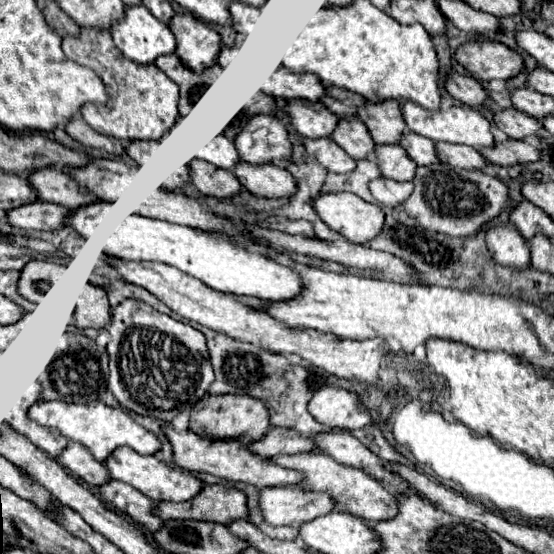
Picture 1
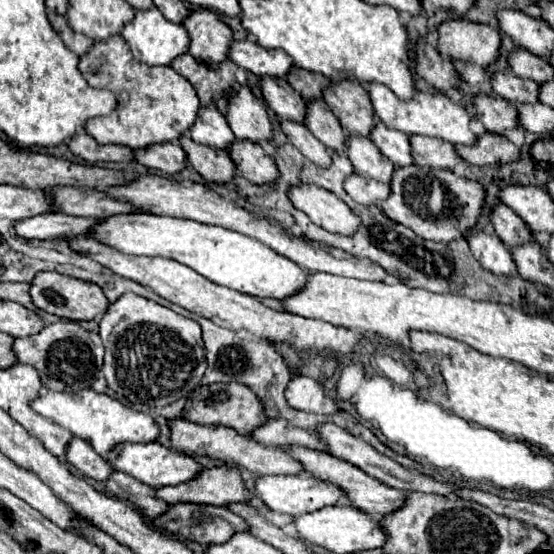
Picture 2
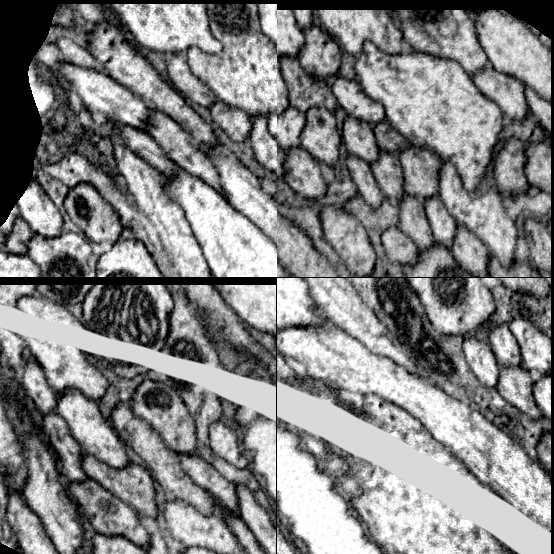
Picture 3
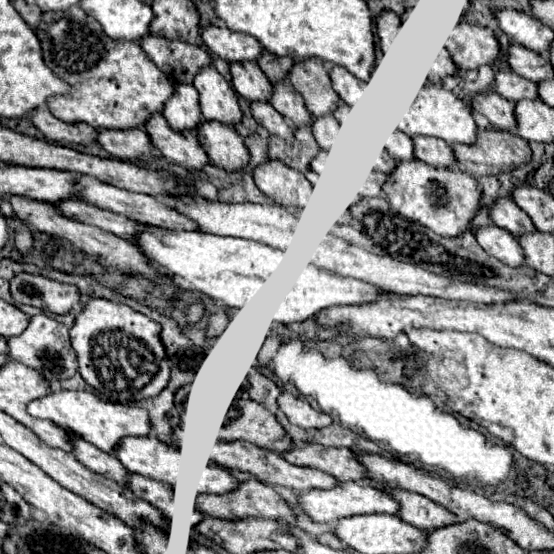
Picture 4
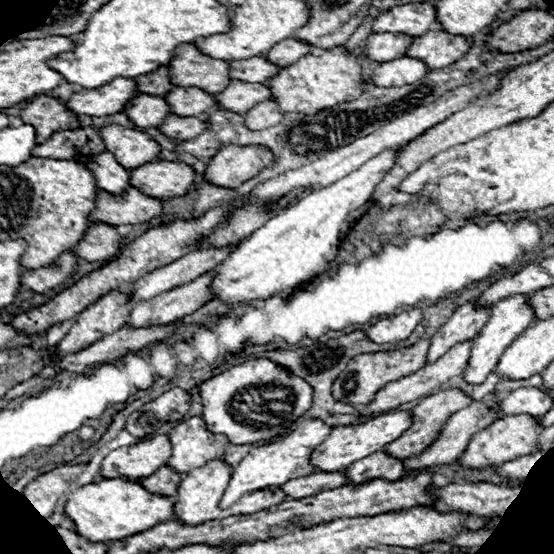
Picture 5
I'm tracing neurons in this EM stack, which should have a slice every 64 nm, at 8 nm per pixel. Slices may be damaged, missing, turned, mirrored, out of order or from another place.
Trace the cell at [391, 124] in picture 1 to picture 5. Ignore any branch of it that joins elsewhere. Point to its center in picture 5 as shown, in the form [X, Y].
[191, 67]

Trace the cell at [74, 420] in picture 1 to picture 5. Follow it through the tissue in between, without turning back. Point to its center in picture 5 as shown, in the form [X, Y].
[278, 463]

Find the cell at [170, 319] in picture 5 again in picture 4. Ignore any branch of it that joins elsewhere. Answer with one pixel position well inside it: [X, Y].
[105, 220]

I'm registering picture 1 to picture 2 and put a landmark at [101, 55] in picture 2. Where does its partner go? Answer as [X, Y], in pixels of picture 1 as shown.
[80, 33]

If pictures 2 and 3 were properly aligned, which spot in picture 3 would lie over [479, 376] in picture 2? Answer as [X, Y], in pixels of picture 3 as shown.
[405, 489]

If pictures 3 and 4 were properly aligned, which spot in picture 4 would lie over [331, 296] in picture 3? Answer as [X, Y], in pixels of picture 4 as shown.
[336, 264]

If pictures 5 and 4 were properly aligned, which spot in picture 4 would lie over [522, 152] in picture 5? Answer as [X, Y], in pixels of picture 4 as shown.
[523, 389]

